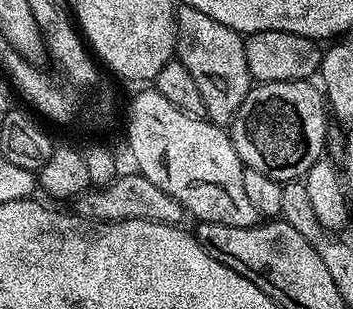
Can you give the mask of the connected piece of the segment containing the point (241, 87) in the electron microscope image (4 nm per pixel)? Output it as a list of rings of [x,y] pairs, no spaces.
[[[209,20],[204,24],[205,39],[202,42],[197,38],[189,38],[186,42],[185,39],[178,41],[175,54],[187,68],[187,72],[195,76],[195,84],[199,84],[208,121],[225,128],[232,123],[251,89],[251,75],[245,51],[246,39],[237,31],[215,21]]]

